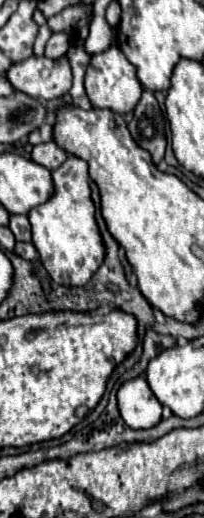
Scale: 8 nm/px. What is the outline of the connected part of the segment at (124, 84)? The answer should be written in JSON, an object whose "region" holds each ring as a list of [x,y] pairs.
{"region":[[[107,49],[103,53],[97,53],[91,57],[91,63],[87,67],[85,75],[85,91],[97,109],[111,109],[119,115],[125,115],[135,109],[135,105],[141,99],[143,87],[135,75],[135,67],[127,61],[123,51],[119,49]]]}

